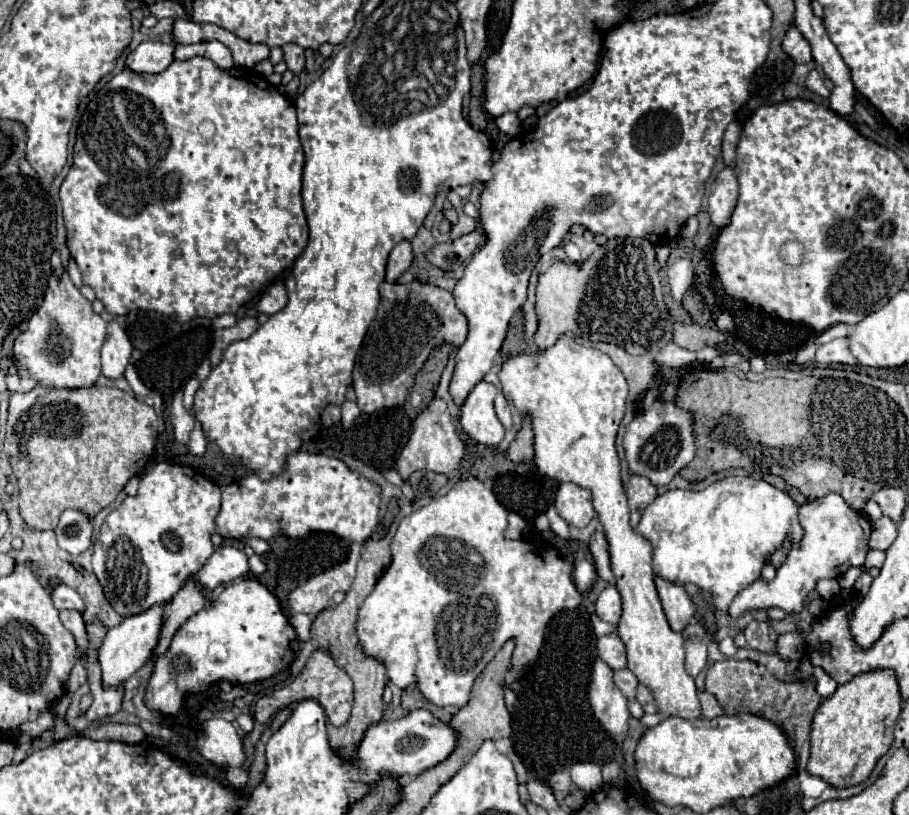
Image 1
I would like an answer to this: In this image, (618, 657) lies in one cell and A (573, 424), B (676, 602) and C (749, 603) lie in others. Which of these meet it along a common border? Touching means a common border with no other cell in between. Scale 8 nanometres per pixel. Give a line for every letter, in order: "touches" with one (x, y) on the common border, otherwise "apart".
A: touches (624, 647)
B: apart
C: apart

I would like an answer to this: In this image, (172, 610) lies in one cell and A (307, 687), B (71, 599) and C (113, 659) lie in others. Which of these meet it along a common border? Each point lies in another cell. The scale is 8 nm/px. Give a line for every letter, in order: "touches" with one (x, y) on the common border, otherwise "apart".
A: apart
B: apart
C: touches (160, 628)

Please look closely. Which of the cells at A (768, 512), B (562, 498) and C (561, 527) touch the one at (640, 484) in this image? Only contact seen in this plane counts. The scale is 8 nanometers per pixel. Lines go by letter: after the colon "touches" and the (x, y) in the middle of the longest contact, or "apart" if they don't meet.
A: touches (644, 510)
B: apart
C: apart

